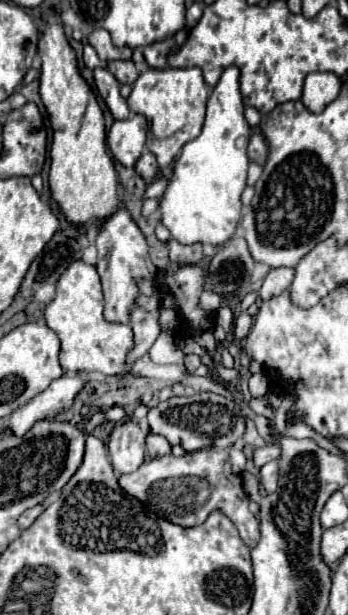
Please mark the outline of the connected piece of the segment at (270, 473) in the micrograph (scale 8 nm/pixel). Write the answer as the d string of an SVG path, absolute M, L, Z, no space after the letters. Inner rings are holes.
M276 461L266 463L264 467L260 467L260 483L268 493L274 493L278 487L278 467Z

